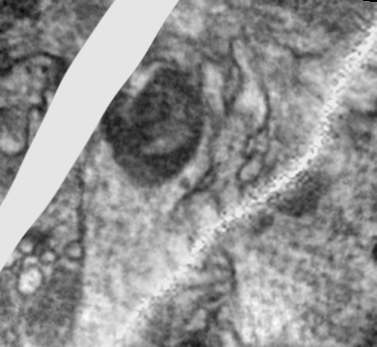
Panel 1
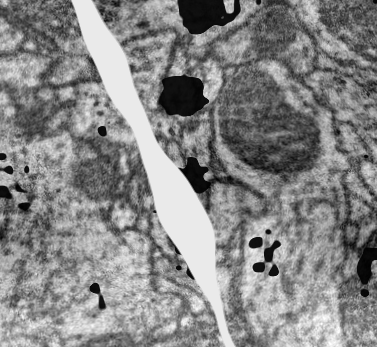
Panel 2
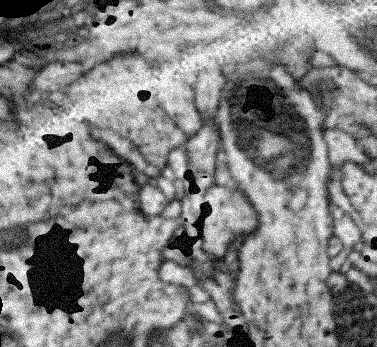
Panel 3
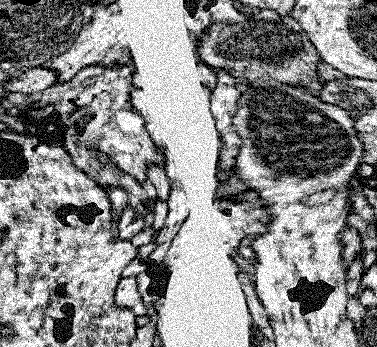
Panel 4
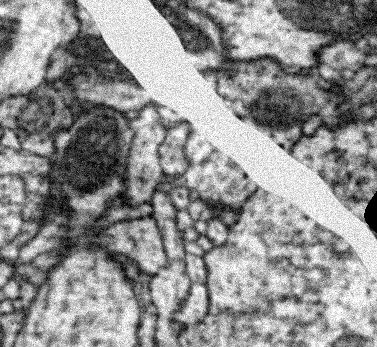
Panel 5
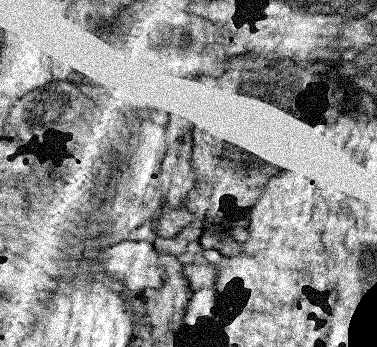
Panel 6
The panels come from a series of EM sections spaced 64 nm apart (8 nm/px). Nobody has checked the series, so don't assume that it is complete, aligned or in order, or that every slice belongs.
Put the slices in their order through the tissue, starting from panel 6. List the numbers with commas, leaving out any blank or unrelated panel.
6, 5, 4, 3, 2, 1

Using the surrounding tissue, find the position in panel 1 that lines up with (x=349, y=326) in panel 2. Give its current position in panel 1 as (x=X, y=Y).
(x=61, y=325)

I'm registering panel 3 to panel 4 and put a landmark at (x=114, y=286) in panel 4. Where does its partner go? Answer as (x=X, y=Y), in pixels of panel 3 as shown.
(x=154, y=268)

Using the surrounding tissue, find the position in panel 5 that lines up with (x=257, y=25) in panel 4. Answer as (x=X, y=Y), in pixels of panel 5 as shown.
(x=164, y=6)

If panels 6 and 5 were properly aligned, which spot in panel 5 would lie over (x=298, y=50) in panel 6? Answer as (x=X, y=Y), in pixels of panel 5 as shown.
(x=302, y=64)

